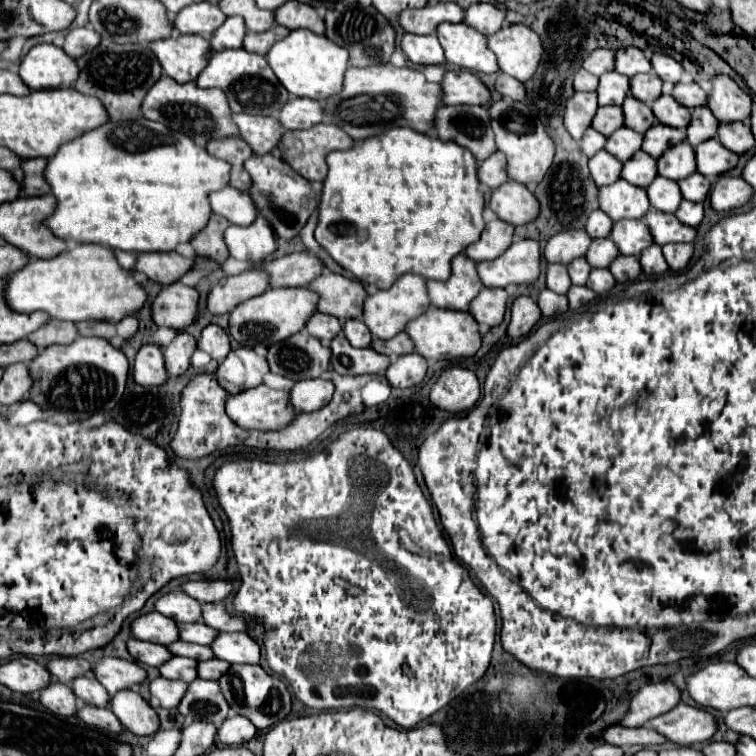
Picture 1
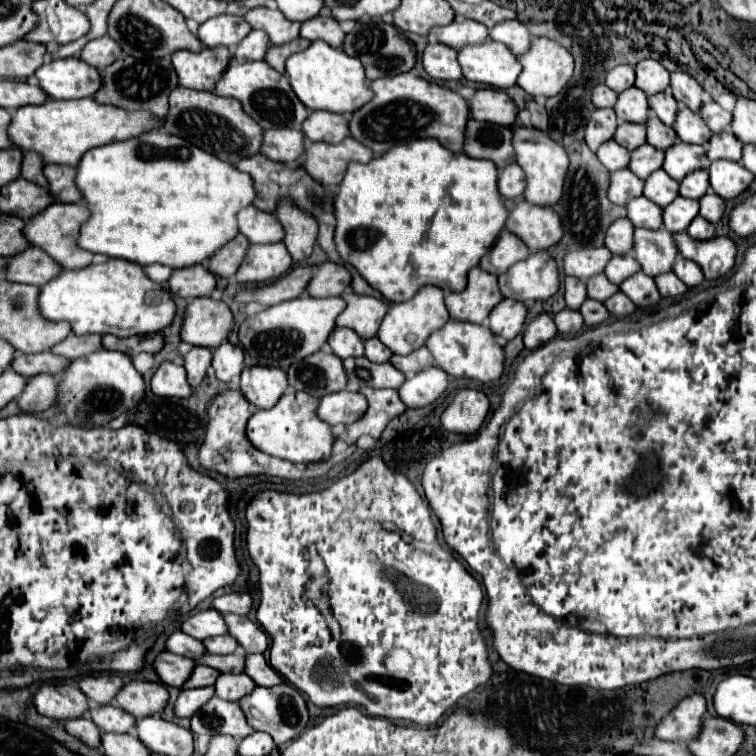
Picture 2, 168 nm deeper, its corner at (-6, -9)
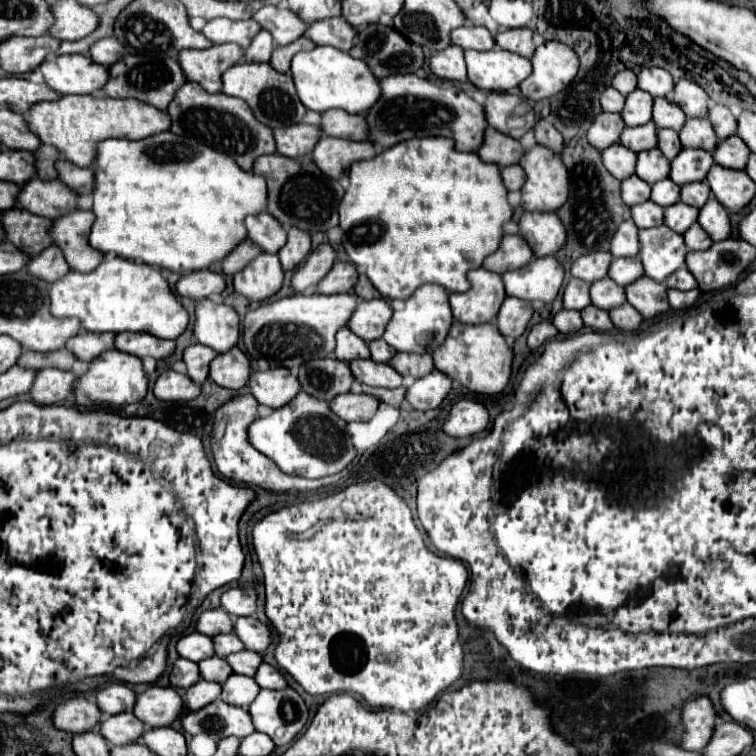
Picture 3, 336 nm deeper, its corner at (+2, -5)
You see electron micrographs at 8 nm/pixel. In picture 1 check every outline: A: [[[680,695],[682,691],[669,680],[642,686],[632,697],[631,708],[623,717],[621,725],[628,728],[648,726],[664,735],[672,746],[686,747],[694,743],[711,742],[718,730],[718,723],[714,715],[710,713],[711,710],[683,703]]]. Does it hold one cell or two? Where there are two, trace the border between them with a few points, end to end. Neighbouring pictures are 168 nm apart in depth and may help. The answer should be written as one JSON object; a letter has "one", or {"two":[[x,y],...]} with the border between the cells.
{"A":{"two":[[681,702],[664,714],[652,718],[647,725]]}}

